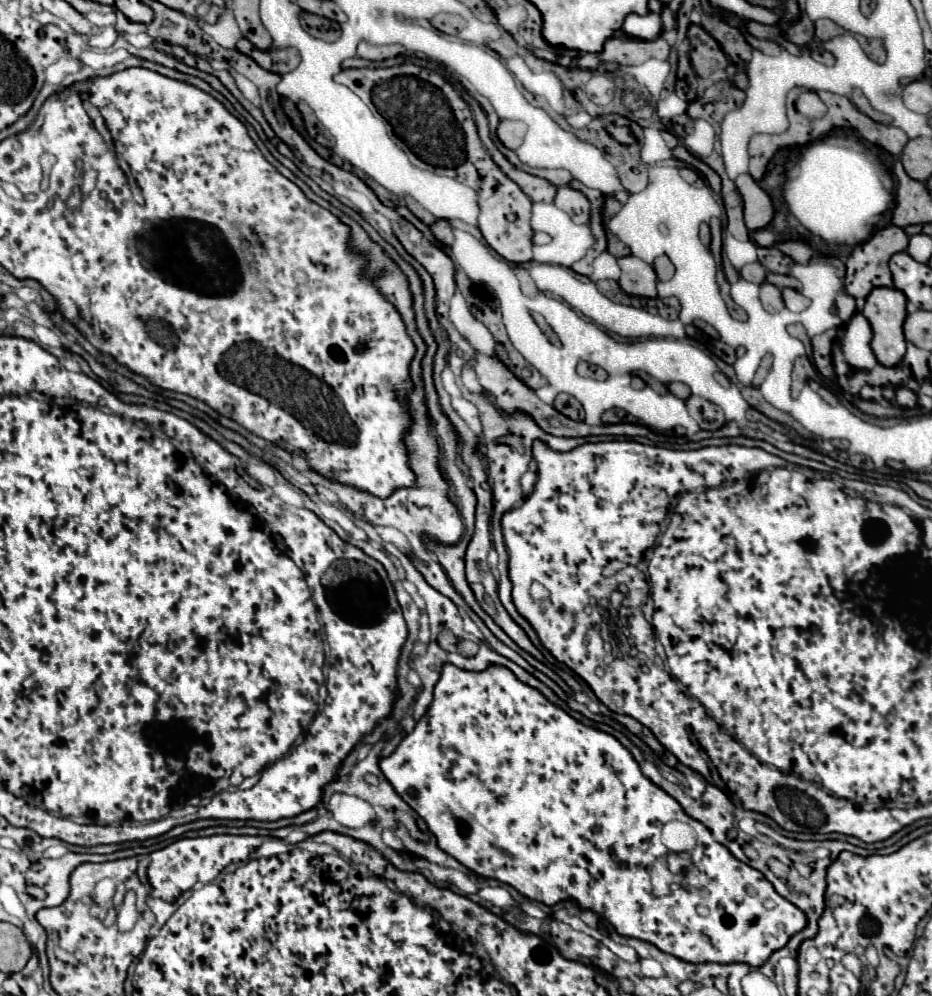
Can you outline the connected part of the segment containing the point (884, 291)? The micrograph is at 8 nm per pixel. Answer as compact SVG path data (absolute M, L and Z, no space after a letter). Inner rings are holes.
M874 288L870 292L870 296L866 298L864 310L862 314L866 316L866 320L870 322L872 330L874 330L874 338L872 338L872 352L878 358L880 364L884 366L896 366L900 364L900 360L906 354L906 340L904 340L904 320L906 320L906 296L904 292L896 290L896 288Z

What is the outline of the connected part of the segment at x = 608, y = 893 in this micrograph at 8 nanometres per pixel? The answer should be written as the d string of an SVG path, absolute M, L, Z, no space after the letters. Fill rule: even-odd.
M444 664L440 680L434 686L434 700L432 700L430 708L416 722L414 730L402 738L398 748L390 756L380 760L380 770L384 772L384 776L388 778L392 788L398 792L398 796L412 810L416 810L418 816L428 824L430 832L436 836L438 848L448 852L450 856L454 856L462 866L466 866L474 874L484 876L484 878L494 878L494 880L504 882L504 884L510 884L512 888L516 888L528 900L536 900L536 902L542 902L546 906L556 906L558 902L574 900L580 908L592 910L598 916L606 918L616 928L616 932L620 936L650 942L658 950L662 950L666 954L672 954L672 956L676 956L680 960L686 960L686 962L692 962L692 964L702 964L702 962L734 964L734 962L742 962L742 964L748 964L752 968L760 968L770 958L772 952L784 948L788 944L788 940L796 932L806 928L804 912L800 912L800 908L796 908L792 902L782 898L774 890L774 886L762 876L762 872L758 872L752 866L736 860L732 856L732 852L726 846L722 846L720 842L716 842L712 832L704 824L690 818L672 796L668 796L662 788L656 788L656 784L652 784L652 780L648 780L640 772L640 766L636 764L634 756L614 736L610 736L610 734L606 734L602 730L596 730L592 726L584 726L582 722L572 718L568 712L564 712L562 708L558 708L550 700L546 700L540 690L520 682L508 668L500 668L498 664L492 664L492 668L486 668L484 672L468 672L468 670L456 668L454 664ZM670 820L682 820L682 822L688 822L690 826L694 826L694 830L698 834L698 846L690 854L672 854L672 872L680 874L682 882L670 886L672 888L670 896L656 898L656 896L652 896L652 888L650 888L650 866L658 856L662 856L660 830L662 830L662 824L666 824ZM618 862L624 862L626 868L618 868ZM748 886L752 886L756 890L756 894L748 894ZM678 892L694 894L694 898L690 898L690 902L694 902L694 908L692 908L692 904L690 904L690 908L678 908ZM766 898L772 898L776 902L774 910L766 910L762 906L762 902Z

